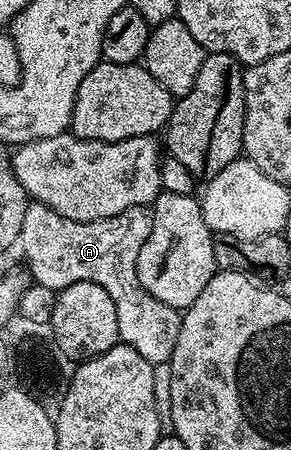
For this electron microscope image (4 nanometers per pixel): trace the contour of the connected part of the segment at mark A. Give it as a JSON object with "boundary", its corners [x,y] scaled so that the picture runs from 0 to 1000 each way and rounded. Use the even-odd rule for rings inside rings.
{"boundary":[[[100,447],[89,480],[76,480],[62,556],[82,562],[96,580],[89,596],[127,636],[203,649],[241,631],[306,627],[364,640],[378,667],[392,667],[392,693],[405,693],[412,760],[502,791],[509,804],[581,807],[598,764],[612,764],[622,691],[557,676],[557,667],[529,667],[529,658],[488,640],[467,602],[474,560],[488,560],[519,504],[519,473],[491,458],[464,458],[364,489],[271,493],[199,480],[199,471],[158,462],[158,453]]]}

